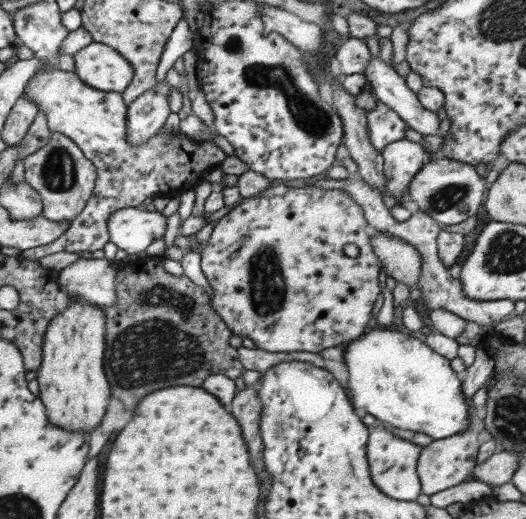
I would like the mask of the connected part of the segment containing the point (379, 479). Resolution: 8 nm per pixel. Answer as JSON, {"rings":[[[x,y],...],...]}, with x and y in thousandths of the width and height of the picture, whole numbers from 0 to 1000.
{"rings":[[[713,823],[703,829],[694,875],[707,933],[747,963],[789,965],[800,950],[800,936],[789,909],[791,886],[798,877],[798,867],[798,859],[749,842],[749,836],[730,823]]]}

